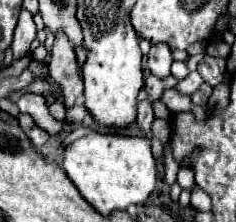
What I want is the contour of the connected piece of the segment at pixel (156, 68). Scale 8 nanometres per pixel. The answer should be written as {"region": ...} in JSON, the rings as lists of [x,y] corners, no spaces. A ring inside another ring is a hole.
{"region":[[[158,43],[150,49],[148,53],[148,67],[152,75],[166,79],[170,75],[170,65],[172,65],[172,51],[166,47],[166,43]]]}

